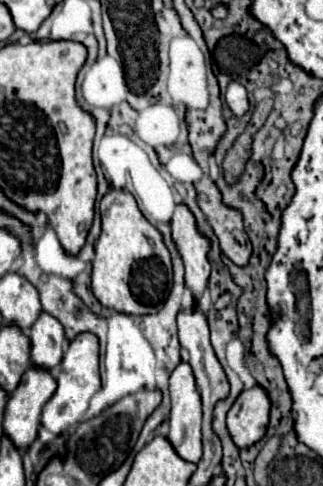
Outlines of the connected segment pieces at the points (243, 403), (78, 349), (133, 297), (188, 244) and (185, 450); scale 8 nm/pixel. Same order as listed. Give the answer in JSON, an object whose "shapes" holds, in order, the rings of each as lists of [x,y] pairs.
{"shapes":[[[[260,386],[244,390],[232,404],[226,416],[226,426],[232,442],[240,450],[256,444],[266,434],[268,412],[270,400],[266,390],[260,390]]],[[[80,334],[76,340],[70,342],[64,358],[62,358],[62,364],[60,364],[60,370],[56,372],[56,382],[58,382],[58,388],[56,392],[52,394],[52,398],[46,402],[44,410],[42,410],[42,426],[46,430],[50,430],[52,434],[64,434],[68,432],[72,426],[76,426],[84,412],[88,410],[90,406],[90,400],[92,396],[100,390],[100,370],[98,370],[98,338],[94,334]]],[[[110,190],[100,200],[100,216],[102,232],[92,262],[92,294],[104,308],[122,314],[156,314],[172,288],[172,262],[162,234],[142,216],[134,196],[124,190]]],[[[186,204],[176,206],[170,228],[172,228],[172,240],[184,262],[186,286],[192,292],[194,302],[198,302],[210,276],[210,262],[208,262],[210,240],[198,232],[194,216]]],[[[182,362],[170,376],[170,398],[172,398],[172,412],[168,418],[168,442],[172,442],[172,448],[176,454],[186,460],[198,464],[202,458],[202,440],[200,440],[200,420],[202,420],[202,404],[200,404],[200,394],[196,388],[196,380],[192,374],[192,368]]]]}

